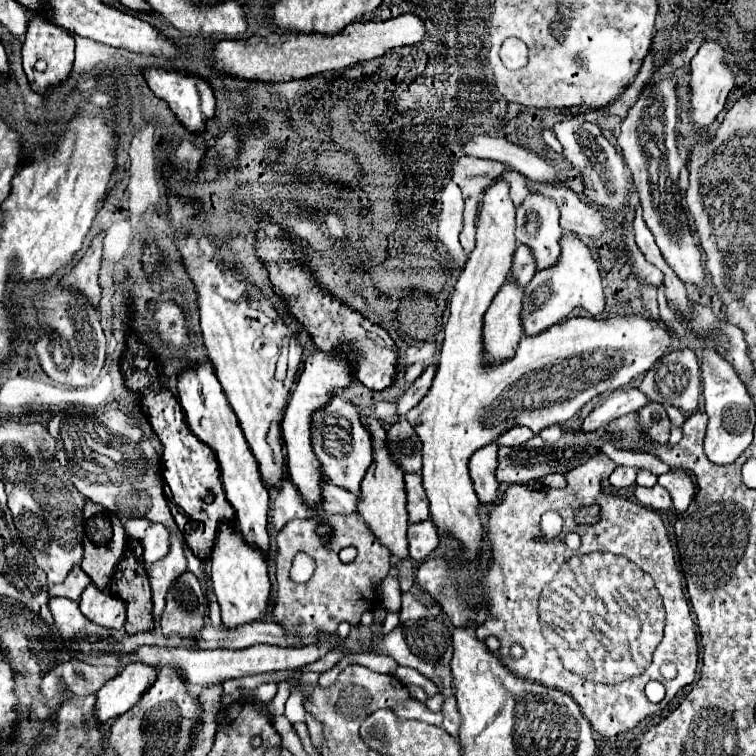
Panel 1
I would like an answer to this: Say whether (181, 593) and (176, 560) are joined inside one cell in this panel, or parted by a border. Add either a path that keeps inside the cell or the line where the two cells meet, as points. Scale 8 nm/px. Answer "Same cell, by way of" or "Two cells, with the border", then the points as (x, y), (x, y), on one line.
Two cells, with the border (160, 629), (160, 618), (162, 617), (165, 608), (167, 593), (169, 592), (169, 589), (171, 589), (173, 583), (184, 572), (187, 571)

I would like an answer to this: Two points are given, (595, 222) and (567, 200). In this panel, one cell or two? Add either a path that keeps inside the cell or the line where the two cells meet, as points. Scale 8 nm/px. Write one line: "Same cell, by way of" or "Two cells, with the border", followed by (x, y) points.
Same cell, by way of (582, 211)

